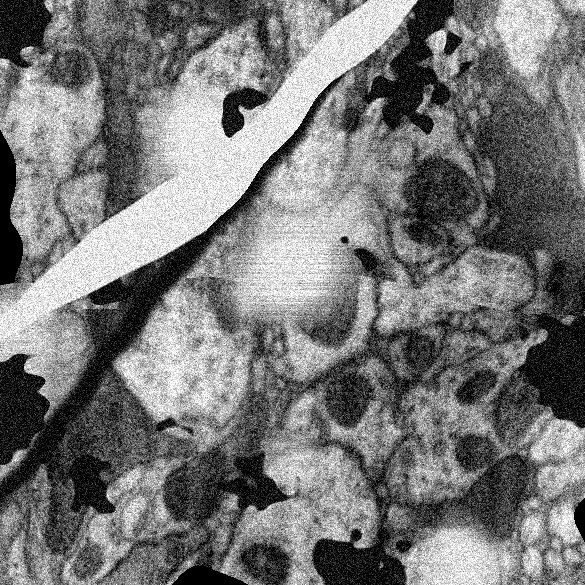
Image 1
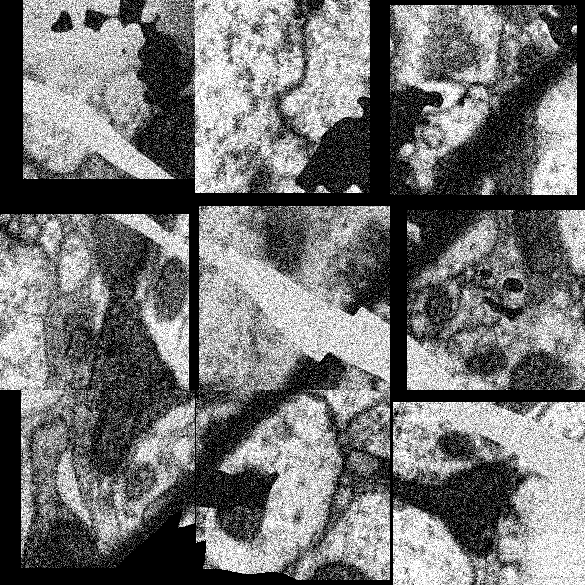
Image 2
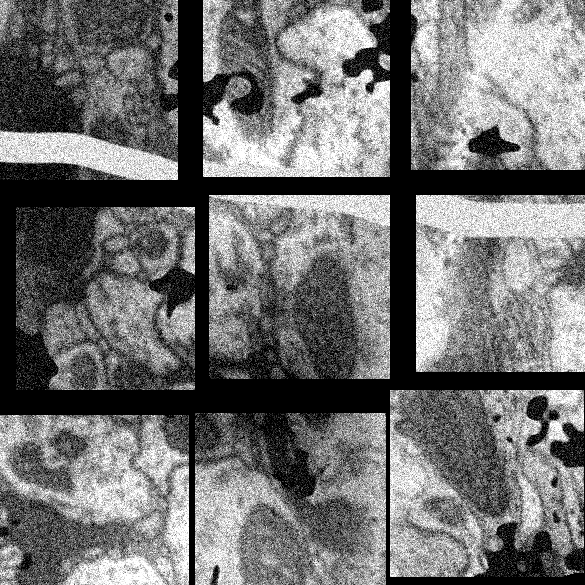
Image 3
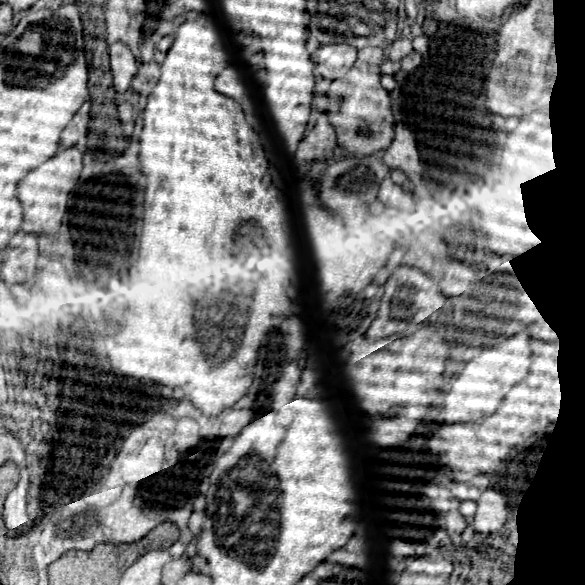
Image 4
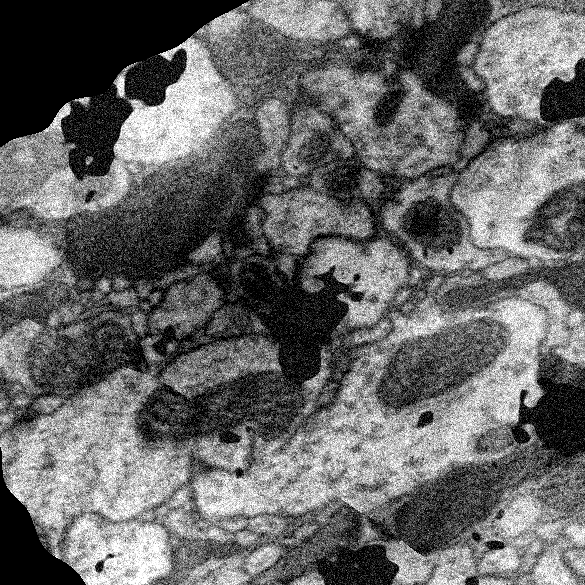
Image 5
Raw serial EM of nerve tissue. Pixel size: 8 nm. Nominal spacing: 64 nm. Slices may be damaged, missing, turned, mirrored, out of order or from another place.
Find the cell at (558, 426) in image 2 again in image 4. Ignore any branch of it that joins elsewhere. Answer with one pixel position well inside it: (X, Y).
(499, 367)

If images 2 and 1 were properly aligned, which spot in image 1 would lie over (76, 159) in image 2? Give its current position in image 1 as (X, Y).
(46, 246)

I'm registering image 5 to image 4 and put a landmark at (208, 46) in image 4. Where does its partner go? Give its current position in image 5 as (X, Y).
(210, 488)

